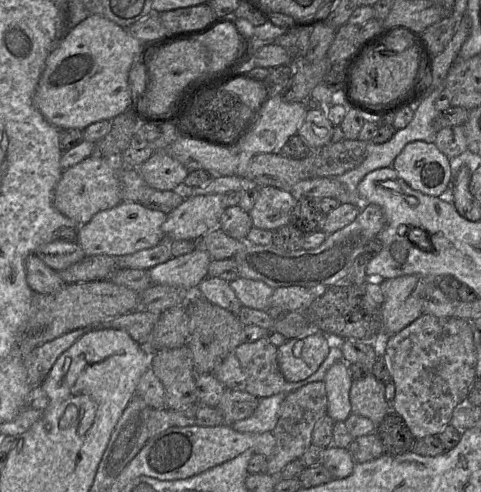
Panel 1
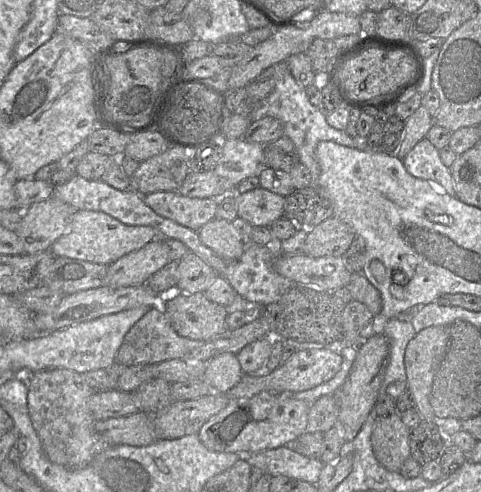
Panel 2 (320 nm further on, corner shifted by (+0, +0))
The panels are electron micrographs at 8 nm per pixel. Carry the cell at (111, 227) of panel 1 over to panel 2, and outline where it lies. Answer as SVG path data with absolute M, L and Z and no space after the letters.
M78 210L73 215L67 231L52 244L50 251L55 257L110 265L159 236L158 231L151 226L126 225L101 211Z

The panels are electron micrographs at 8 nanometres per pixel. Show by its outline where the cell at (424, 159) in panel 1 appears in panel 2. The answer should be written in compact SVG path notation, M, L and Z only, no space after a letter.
M427 138L419 141L402 161L414 177L425 179L435 186L440 185L444 193L456 196L450 167L442 162L440 151Z

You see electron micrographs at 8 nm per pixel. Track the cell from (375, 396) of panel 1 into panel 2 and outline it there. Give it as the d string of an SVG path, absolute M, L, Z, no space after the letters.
M398 413L376 417L371 444L376 460L385 469L399 473L404 461L410 458L410 430Z

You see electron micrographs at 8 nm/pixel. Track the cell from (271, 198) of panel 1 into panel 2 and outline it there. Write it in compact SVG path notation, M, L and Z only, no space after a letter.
M262 187L236 193L237 216L252 226L269 227L284 216L285 197Z

